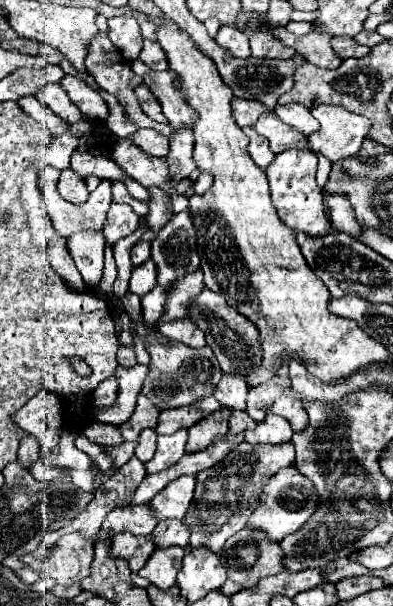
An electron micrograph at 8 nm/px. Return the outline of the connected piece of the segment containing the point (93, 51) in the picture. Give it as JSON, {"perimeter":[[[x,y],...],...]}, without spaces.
{"perimeter":[[[102,31],[102,33],[98,33],[98,35],[92,39],[92,43],[90,43],[90,47],[88,47],[86,67],[88,67],[90,75],[96,79],[96,83],[98,83],[104,91],[112,93],[112,95],[118,99],[118,103],[124,107],[124,115],[126,115],[128,121],[132,121],[136,127],[154,129],[154,131],[166,135],[168,139],[172,137],[174,129],[172,129],[168,123],[156,123],[154,119],[150,119],[150,117],[140,109],[140,105],[138,105],[138,101],[136,101],[136,95],[134,95],[134,87],[142,83],[142,77],[138,77],[136,73],[132,73],[132,61],[126,61],[126,59],[118,53],[118,49],[114,47],[114,43],[110,43],[108,31]]]}

